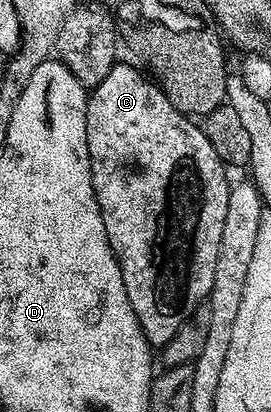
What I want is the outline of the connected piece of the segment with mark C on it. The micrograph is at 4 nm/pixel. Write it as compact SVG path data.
M113 63L112 69L98 82L98 86L88 92L86 106L86 142L90 154L90 170L92 171L92 185L94 194L98 198L98 206L102 214L102 226L106 226L106 238L110 242L116 261L122 270L122 282L126 282L126 298L130 298L130 306L134 306L134 314L144 331L144 337L153 346L163 346L178 334L178 330L191 320L196 309L207 301L214 282L214 266L218 266L218 250L222 242L222 226L226 222L226 206L228 205L228 189L230 179L224 171L226 165L214 154L214 146L210 146L210 138L206 138L203 127L195 119L179 112L166 98L159 84L151 79L143 80L128 64Z

